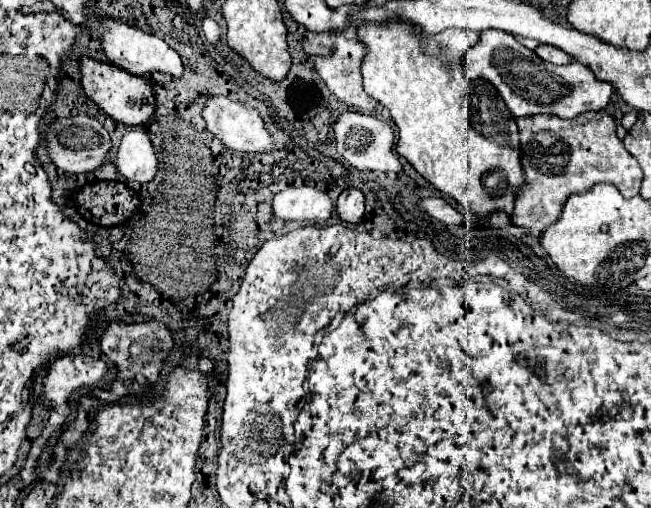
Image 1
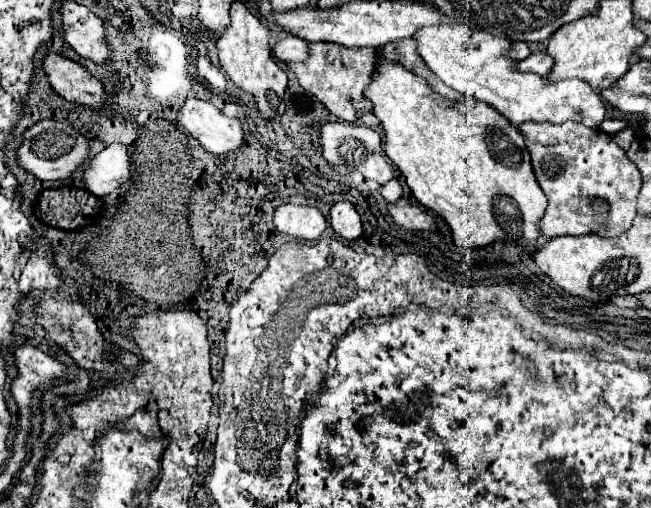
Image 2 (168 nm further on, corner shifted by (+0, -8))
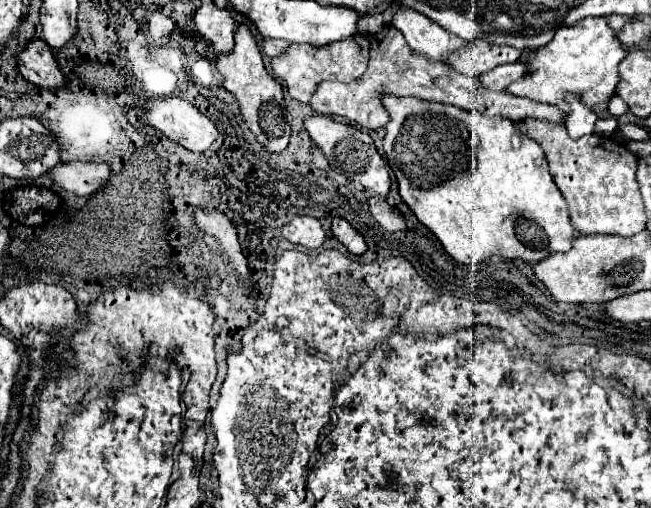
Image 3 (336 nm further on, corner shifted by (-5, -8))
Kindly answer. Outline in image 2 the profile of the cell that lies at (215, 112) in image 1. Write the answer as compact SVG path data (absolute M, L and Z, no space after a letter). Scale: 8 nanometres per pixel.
M197 98L185 100L177 120L211 154L227 154L245 144L241 120L225 116L211 102Z

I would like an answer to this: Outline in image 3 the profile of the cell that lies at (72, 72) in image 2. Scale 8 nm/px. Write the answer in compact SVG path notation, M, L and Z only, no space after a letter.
M32 38L28 42L28 46L18 54L18 74L40 86L40 88L60 88L64 86L64 76L50 52L50 48L46 46L44 40Z

